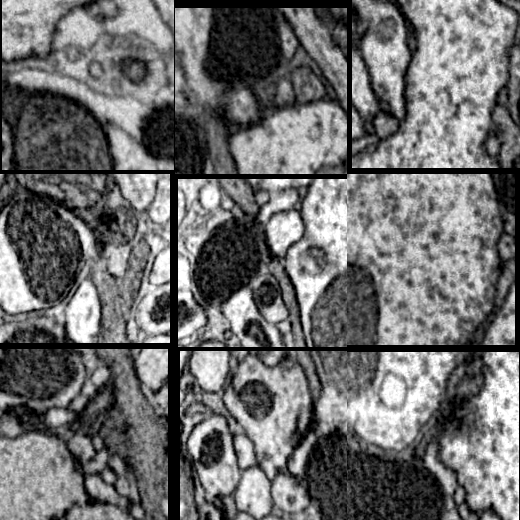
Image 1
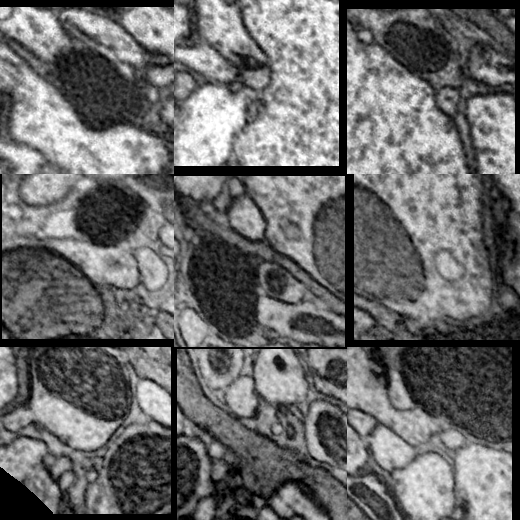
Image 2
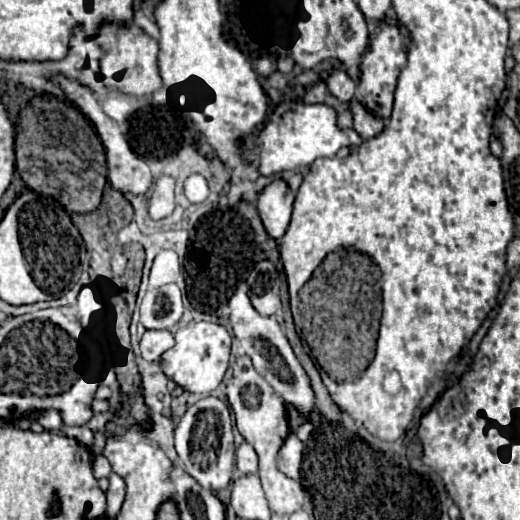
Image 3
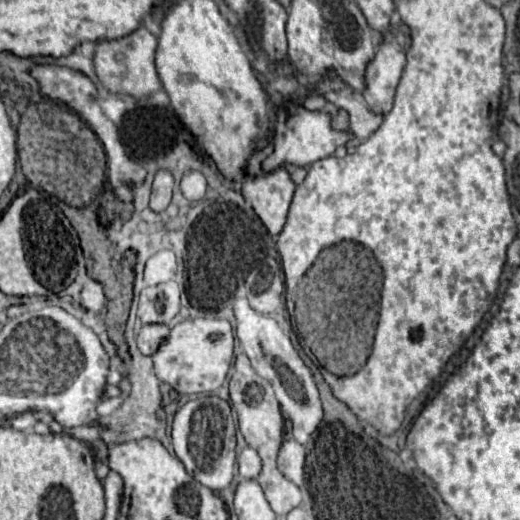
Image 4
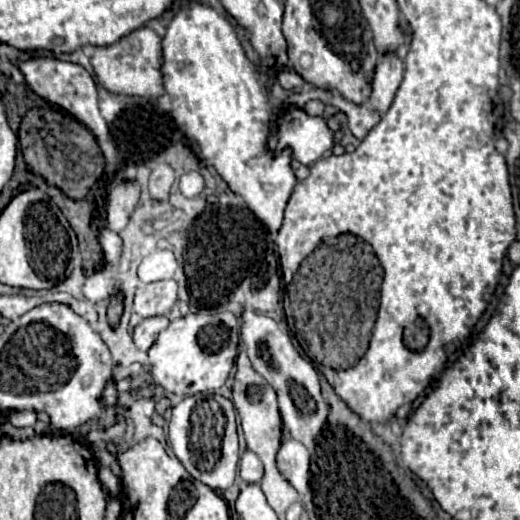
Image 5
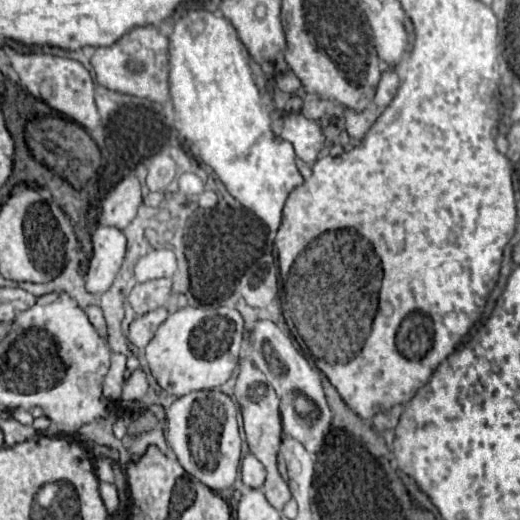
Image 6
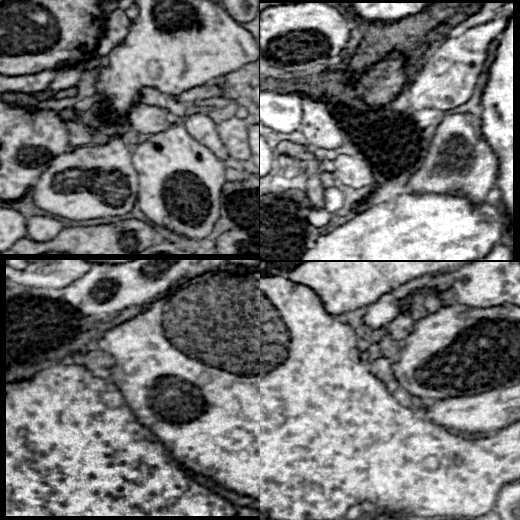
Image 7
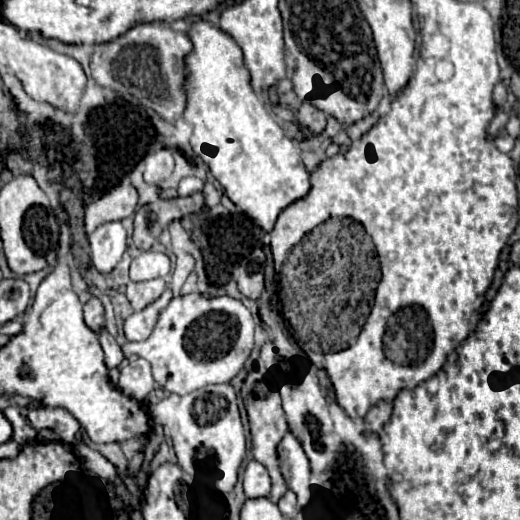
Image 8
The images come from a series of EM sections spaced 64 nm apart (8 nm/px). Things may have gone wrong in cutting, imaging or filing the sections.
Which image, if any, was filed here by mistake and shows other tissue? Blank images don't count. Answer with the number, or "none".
none

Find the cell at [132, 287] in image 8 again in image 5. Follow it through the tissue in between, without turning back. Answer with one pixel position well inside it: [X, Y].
[155, 300]

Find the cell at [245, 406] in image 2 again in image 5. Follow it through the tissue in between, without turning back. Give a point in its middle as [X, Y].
[145, 335]

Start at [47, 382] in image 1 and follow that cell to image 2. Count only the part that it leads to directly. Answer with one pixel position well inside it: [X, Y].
[148, 473]

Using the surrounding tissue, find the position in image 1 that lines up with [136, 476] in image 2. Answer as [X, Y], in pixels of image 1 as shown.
[20, 359]

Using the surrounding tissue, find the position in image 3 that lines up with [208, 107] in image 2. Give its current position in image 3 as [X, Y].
[317, 120]

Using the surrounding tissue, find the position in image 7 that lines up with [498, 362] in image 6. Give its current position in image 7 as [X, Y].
[142, 483]

